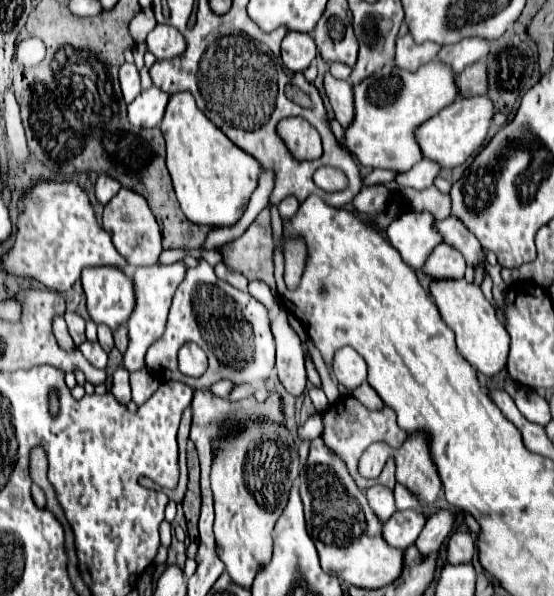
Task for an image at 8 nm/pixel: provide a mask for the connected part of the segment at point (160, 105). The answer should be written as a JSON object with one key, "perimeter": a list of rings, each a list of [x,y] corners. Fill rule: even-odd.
{"perimeter":[[[150,87],[142,91],[130,105],[128,105],[128,119],[136,127],[156,127],[160,125],[168,97],[162,89]]]}

